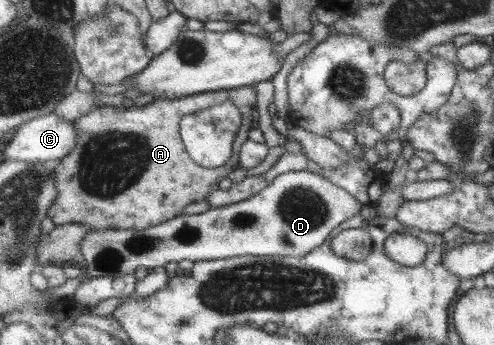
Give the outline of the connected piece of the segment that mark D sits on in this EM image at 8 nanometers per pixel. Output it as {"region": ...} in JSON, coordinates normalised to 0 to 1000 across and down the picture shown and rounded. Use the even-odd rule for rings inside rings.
{"region":[[[621,493],[583,496],[555,516],[522,562],[478,591],[429,600],[395,623],[364,623],[352,638],[310,655],[300,667],[190,664],[172,690],[166,725],[178,751],[176,806],[275,794],[283,771],[320,777],[344,759],[377,751],[397,757],[449,754],[480,742],[597,742],[609,745],[652,710],[658,693],[696,638],[735,612],[733,588],[700,548],[680,539],[656,510]]]}

